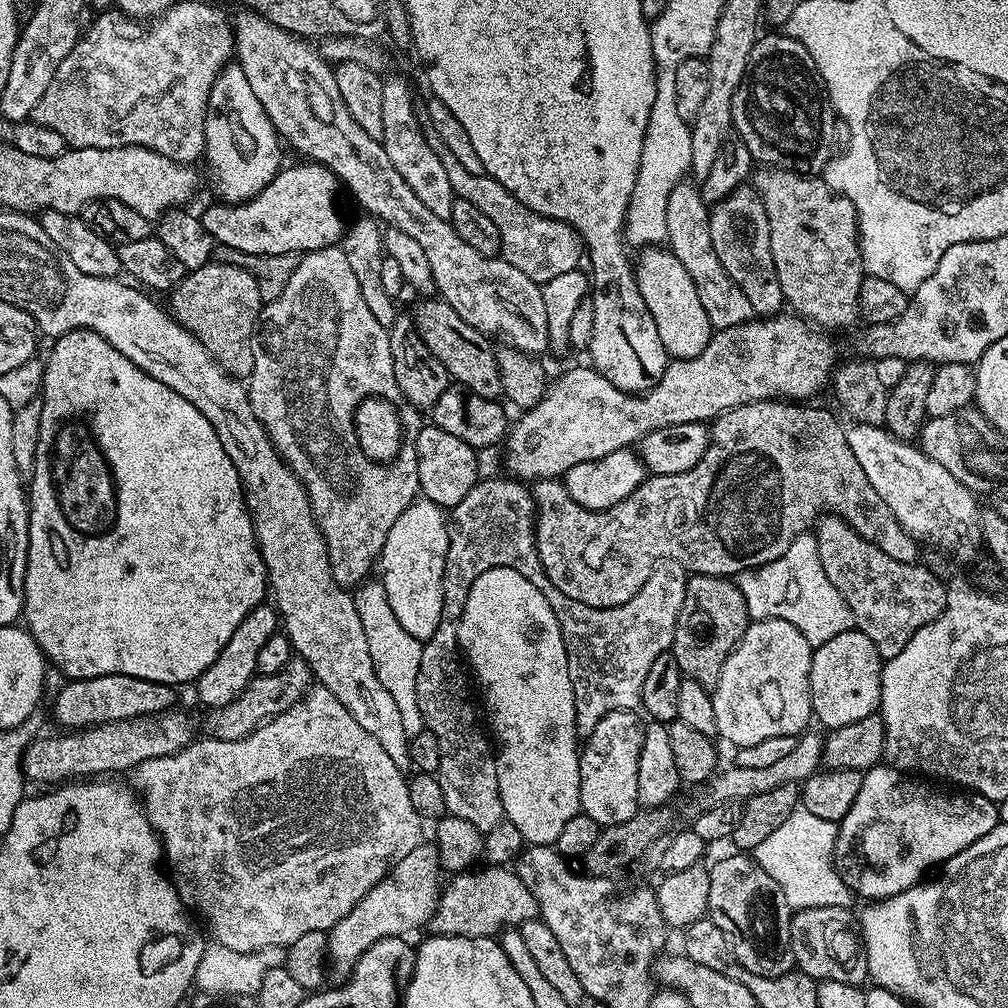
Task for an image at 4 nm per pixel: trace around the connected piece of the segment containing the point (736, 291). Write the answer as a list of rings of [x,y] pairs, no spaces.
[[[681,182],[674,186],[674,194],[668,199],[666,226],[668,230],[667,247],[676,255],[678,262],[686,266],[686,274],[694,278],[694,290],[698,290],[698,298],[702,298],[702,310],[706,310],[706,318],[710,318],[713,329],[733,328],[739,324],[747,324],[754,313],[746,294],[726,274],[726,266],[718,262],[718,254],[714,251],[714,242],[710,238],[709,205],[700,197],[700,189],[695,183]]]

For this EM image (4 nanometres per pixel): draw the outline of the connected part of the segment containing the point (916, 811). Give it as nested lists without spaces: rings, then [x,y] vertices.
[[[884,762],[869,768],[864,773],[858,798],[854,798],[854,806],[850,806],[850,814],[846,814],[846,818],[838,822],[840,829],[836,835],[834,857],[836,872],[857,897],[865,896],[865,901],[875,902],[889,900],[891,896],[910,890],[915,884],[921,883],[933,870],[939,869],[945,860],[954,858],[954,854],[966,850],[966,846],[990,834],[990,830],[994,830],[1000,823],[997,801],[987,800],[985,796],[976,796],[973,799],[968,794],[955,796],[952,792],[939,792],[938,789],[931,788],[923,782],[928,783],[923,779],[913,778]]]

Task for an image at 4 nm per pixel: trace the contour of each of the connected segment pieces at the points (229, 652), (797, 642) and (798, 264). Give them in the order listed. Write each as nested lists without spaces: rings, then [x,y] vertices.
[[[271,603],[259,604],[253,612],[242,618],[242,626],[234,630],[230,642],[222,646],[222,654],[211,664],[200,679],[195,681],[196,696],[205,704],[205,709],[221,708],[240,697],[240,691],[248,687],[252,677],[257,675],[258,654],[262,645],[278,631],[278,613]]]
[[[752,620],[748,629],[742,634],[740,641],[736,643],[734,651],[726,658],[726,662],[722,666],[722,674],[712,692],[714,714],[718,717],[719,739],[729,740],[732,746],[741,748],[742,746],[754,746],[754,742],[762,742],[766,738],[778,738],[779,736],[799,737],[809,727],[808,720],[813,719],[812,695],[810,694],[810,662],[812,661],[813,651],[814,645],[806,642],[806,638],[802,634],[802,630],[798,630],[798,626],[790,626],[790,622],[785,620]]]
[[[760,166],[754,172],[754,187],[762,198],[762,206],[766,206],[766,218],[770,222],[770,254],[774,258],[774,270],[778,274],[778,286],[782,286],[785,305],[813,325],[844,328],[847,324],[857,323],[860,315],[858,290],[866,275],[865,260],[860,253],[862,228],[856,218],[856,206],[844,196],[837,196],[827,179],[820,179],[824,178]]]

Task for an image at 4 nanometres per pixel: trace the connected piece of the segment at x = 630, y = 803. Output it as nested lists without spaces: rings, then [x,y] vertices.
[[[635,711],[611,712],[594,726],[580,754],[580,812],[601,826],[626,822],[638,810],[638,760],[644,724]]]

